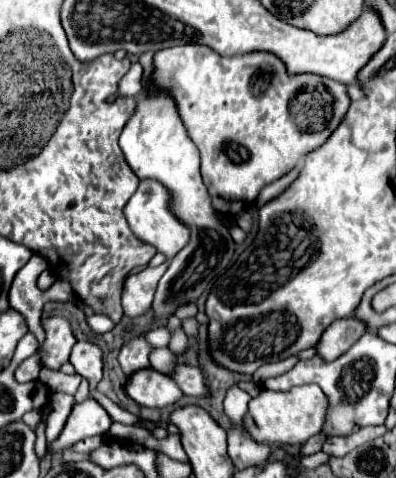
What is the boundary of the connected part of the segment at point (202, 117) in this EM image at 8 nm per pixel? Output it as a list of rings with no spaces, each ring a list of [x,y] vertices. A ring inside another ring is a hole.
[[[178,45],[158,51],[154,55],[152,91],[158,89],[166,89],[176,99],[186,131],[200,149],[202,179],[212,197],[212,207],[222,215],[236,215],[242,211],[244,205],[250,205],[256,199],[262,187],[286,175],[310,151],[324,145],[332,131],[338,129],[350,107],[350,97],[344,83],[312,73],[290,75],[286,65],[272,53],[254,51],[246,55],[222,57],[206,45]],[[236,103],[246,103],[246,109],[236,109]]]

